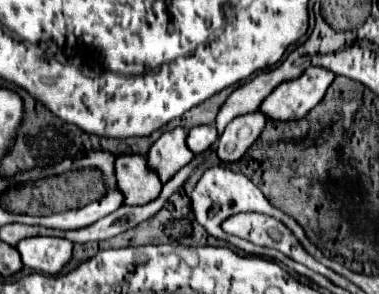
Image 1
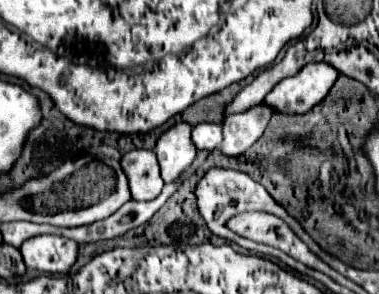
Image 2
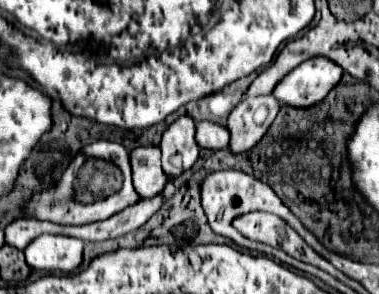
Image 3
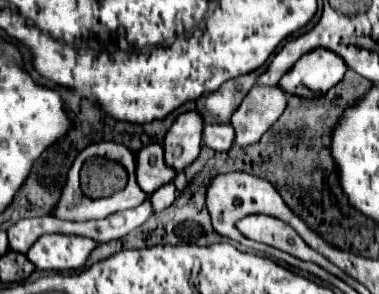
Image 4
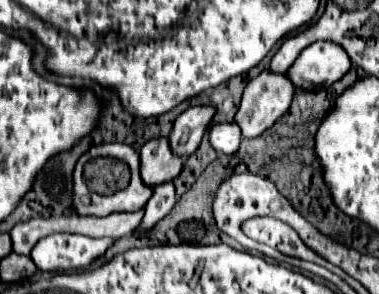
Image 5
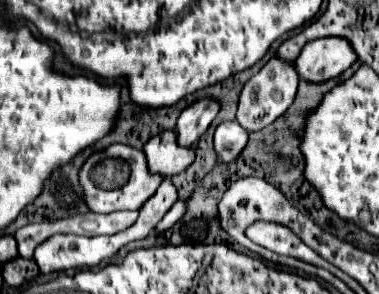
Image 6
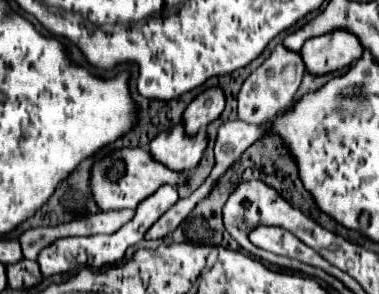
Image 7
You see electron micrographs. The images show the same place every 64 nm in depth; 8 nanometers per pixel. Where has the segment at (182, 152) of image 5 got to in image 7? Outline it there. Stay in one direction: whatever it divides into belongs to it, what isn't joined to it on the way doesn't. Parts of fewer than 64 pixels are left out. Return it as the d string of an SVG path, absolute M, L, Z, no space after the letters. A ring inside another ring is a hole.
M208 88L198 94L192 104L184 112L184 124L188 134L196 134L200 128L206 128L212 120L216 120L226 104L226 96L222 88Z

